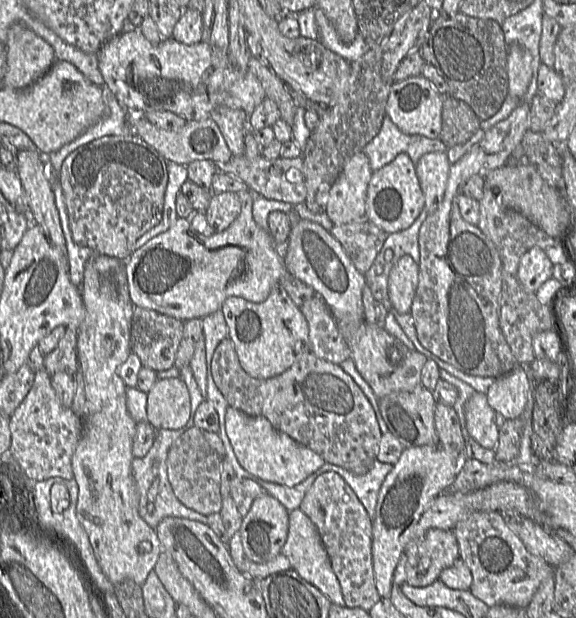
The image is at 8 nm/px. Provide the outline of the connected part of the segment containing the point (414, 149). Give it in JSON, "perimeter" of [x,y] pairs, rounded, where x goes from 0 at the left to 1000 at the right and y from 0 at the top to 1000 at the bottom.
{"perimeter":[[[670,186],[660,214],[632,238],[648,278],[681,262],[688,252],[705,248],[722,265],[741,248],[774,246],[774,235],[762,225],[745,225],[726,217],[698,214]]]}

